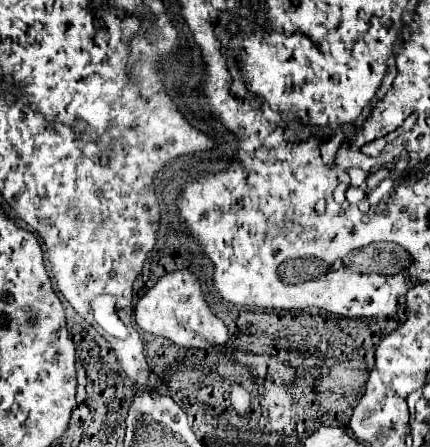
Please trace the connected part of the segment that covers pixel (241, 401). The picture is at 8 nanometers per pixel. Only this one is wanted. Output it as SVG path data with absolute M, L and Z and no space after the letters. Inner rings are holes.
M233 384L231 386L231 402L233 402L237 412L245 412L249 408L251 396L249 396L249 392L241 384Z

